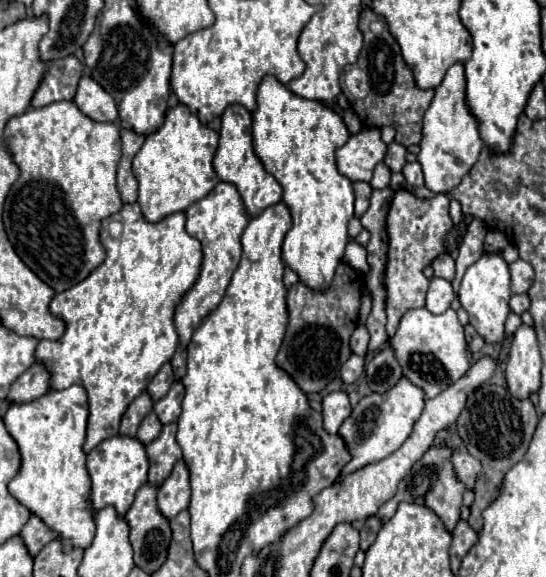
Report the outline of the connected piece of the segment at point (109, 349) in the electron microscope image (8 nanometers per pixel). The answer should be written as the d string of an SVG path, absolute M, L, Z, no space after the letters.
M137 202L123 204L123 208L101 222L101 244L107 250L107 258L99 264L83 282L71 286L65 292L55 294L51 300L51 314L65 320L67 330L59 340L41 340L35 356L43 360L51 370L51 388L67 388L81 384L89 396L89 424L85 452L95 448L107 436L119 432L119 422L127 406L139 396L157 370L171 360L179 336L175 328L175 310L183 296L197 282L203 262L201 242L187 234L185 212L175 212L159 222L147 222Z

